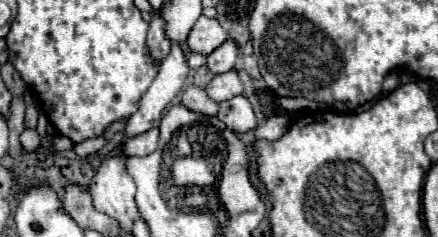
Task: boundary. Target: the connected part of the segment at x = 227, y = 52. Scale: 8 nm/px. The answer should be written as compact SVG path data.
M226 40L220 48L216 48L210 56L208 56L208 68L212 74L224 74L228 70L232 70L236 66L236 58L238 58L238 46L232 40Z

